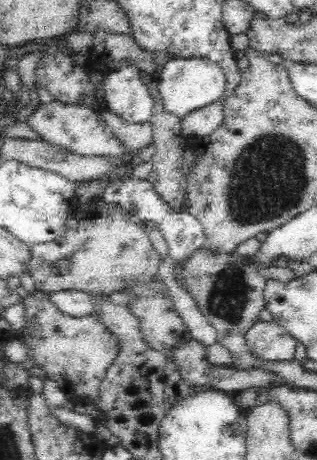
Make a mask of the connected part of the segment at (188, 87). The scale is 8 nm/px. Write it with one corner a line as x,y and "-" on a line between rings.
175,56
163,65
160,75
157,76
159,79
157,89
163,100
164,109
176,114
179,118
207,104
216,102
224,92
226,85
221,64
206,57

